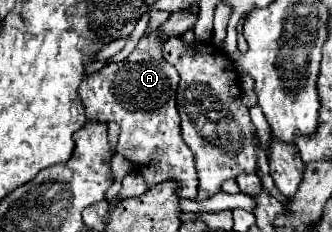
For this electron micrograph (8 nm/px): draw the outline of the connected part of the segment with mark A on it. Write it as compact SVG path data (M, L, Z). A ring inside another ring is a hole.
M157 28L145 34L125 60L105 64L99 72L91 74L87 82L79 86L79 96L91 122L115 120L121 126L117 152L129 156L127 160L139 166L141 174L147 180L147 188L173 178L179 182L179 196L193 200L197 196L199 182L193 154L181 138L179 112L175 104L177 86L179 72L165 62L163 42Z

